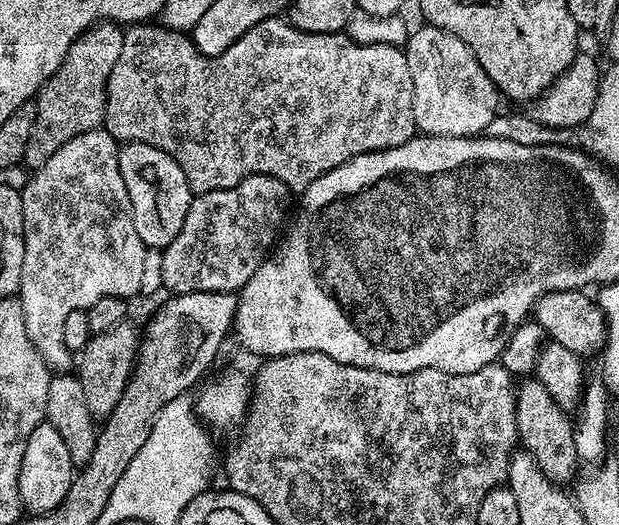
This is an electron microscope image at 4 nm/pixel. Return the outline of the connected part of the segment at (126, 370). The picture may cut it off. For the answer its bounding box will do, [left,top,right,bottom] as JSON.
[77,320,141,419]

